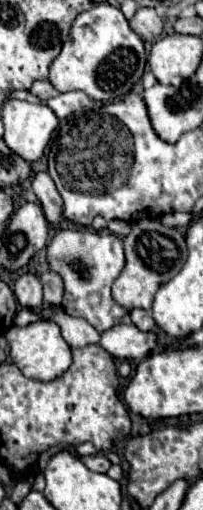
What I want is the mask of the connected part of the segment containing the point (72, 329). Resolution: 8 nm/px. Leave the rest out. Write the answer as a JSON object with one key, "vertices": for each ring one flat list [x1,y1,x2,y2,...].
{"vertices":[[58,307,58,313,60,313,60,319,56,319,56,315,50,317,50,319,58,321,58,325,64,327,62,333,64,333,64,339,70,347,86,347,90,343,98,343,100,341,98,331,92,329,92,325,88,325,86,321,82,325,82,319,66,315,62,307]]}

